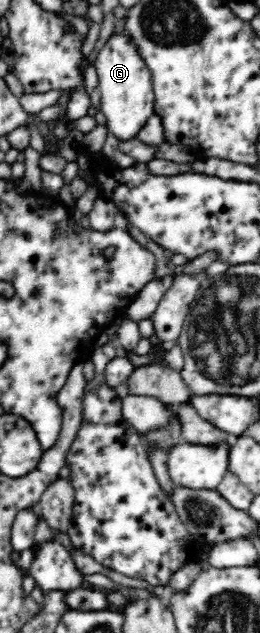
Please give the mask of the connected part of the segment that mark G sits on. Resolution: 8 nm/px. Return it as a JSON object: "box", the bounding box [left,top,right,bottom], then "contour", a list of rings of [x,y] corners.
{"box":[96,31,155,140],"contour":[[[114,31],[96,57],[98,87],[101,90],[100,107],[108,121],[108,128],[118,140],[135,139],[148,118],[154,115],[155,95],[151,71],[137,50],[137,45],[125,31]]]}

